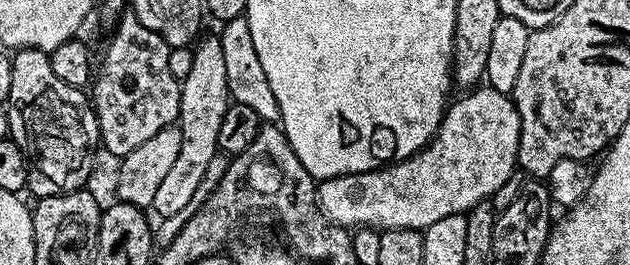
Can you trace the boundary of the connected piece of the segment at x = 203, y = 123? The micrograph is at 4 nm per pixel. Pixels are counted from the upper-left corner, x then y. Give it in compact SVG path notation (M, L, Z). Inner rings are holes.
M201 36L193 46L192 68L181 80L181 103L178 110L177 126L181 129L179 156L171 166L159 189L155 192L151 212L164 219L178 216L195 197L214 157L218 155L220 127L224 113L230 104L230 91L227 89L224 51L221 36Z

